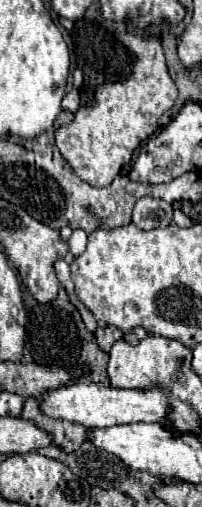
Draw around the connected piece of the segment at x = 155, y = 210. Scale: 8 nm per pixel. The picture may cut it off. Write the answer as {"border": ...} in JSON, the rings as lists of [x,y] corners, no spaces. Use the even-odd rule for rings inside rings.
{"border":[[[143,196],[137,200],[133,208],[133,224],[139,230],[153,230],[153,228],[163,228],[173,222],[171,218],[173,206],[151,196]]]}

